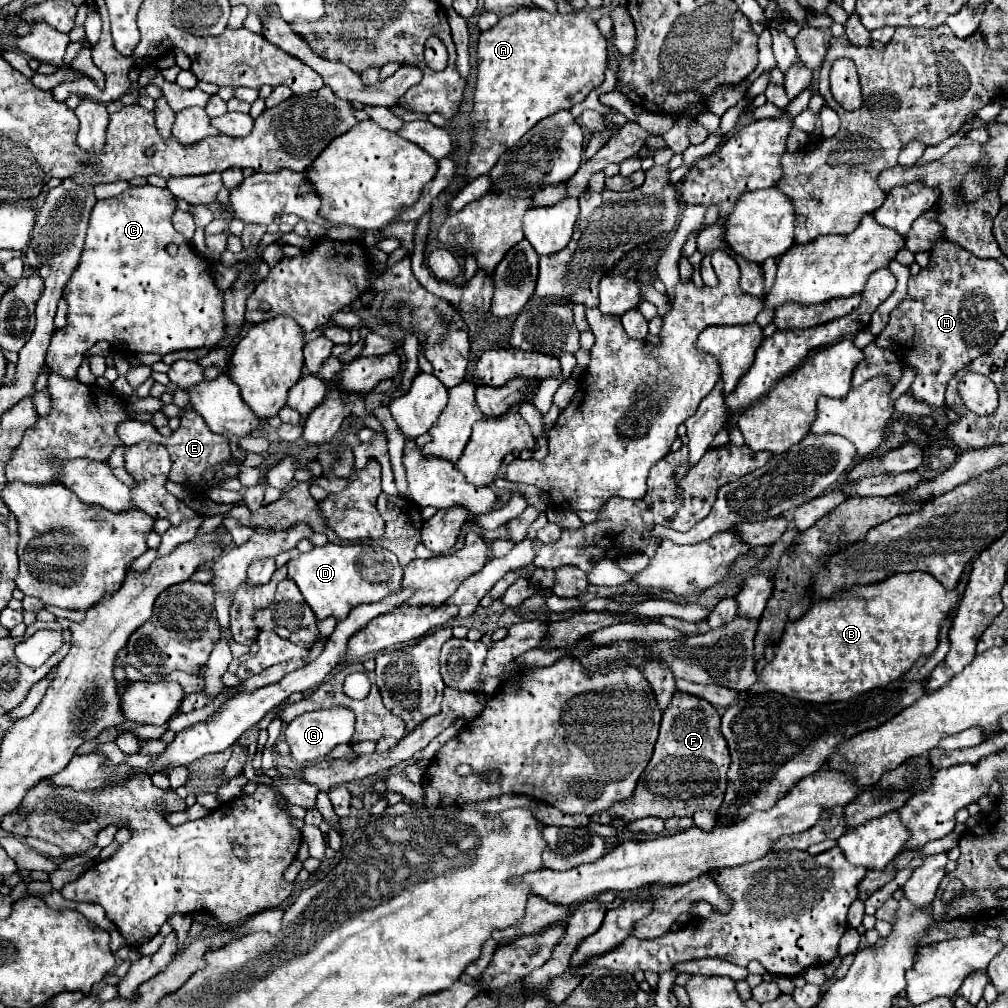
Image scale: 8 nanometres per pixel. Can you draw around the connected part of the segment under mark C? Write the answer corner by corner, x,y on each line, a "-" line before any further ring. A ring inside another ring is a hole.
130,186
118,196
100,200
90,214
88,236
82,250
78,268
72,272
72,278
66,284
64,298
68,302
68,324
60,336
52,336
48,346
46,364
56,374
66,378
76,378
76,372
82,364
84,352
88,352
98,340
108,340
116,350
124,348
128,354
148,354
148,352
174,352
184,348
212,348
224,340
224,312
222,312
222,292
216,288
210,262
206,258
194,256
192,252
182,252
188,246
188,240
174,230
172,214
176,202
168,188
156,186
-
176,244
178,254
172,258
166,252
166,246

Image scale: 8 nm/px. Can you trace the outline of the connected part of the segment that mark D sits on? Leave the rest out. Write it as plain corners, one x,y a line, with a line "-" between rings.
326,544
322,548
314,548
308,554
300,554
298,558
288,562
288,578
292,578
308,606
314,610
318,620
334,616
344,620
348,612
366,602
380,602
400,588
402,582
402,566
398,558
374,544

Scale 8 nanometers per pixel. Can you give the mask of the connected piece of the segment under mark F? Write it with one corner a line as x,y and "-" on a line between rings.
676,690
668,710
664,710
654,754
640,776
632,798
616,802
612,810
592,814
590,820
598,824
610,824
612,820
630,824
648,816
666,820
670,816
692,816
698,810
716,812
724,798
728,766
730,752
724,736
720,734
718,710
706,700
692,698
692,694

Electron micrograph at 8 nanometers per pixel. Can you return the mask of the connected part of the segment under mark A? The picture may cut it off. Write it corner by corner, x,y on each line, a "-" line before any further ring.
542,8
518,10
512,16
480,34
478,40
478,82
474,92
474,108
470,114
472,150
468,154
468,180
488,174
498,158
508,152
532,126
558,110
570,110
574,104
584,102
592,88
602,84
606,70
606,40
590,16
580,10
576,14
550,14

